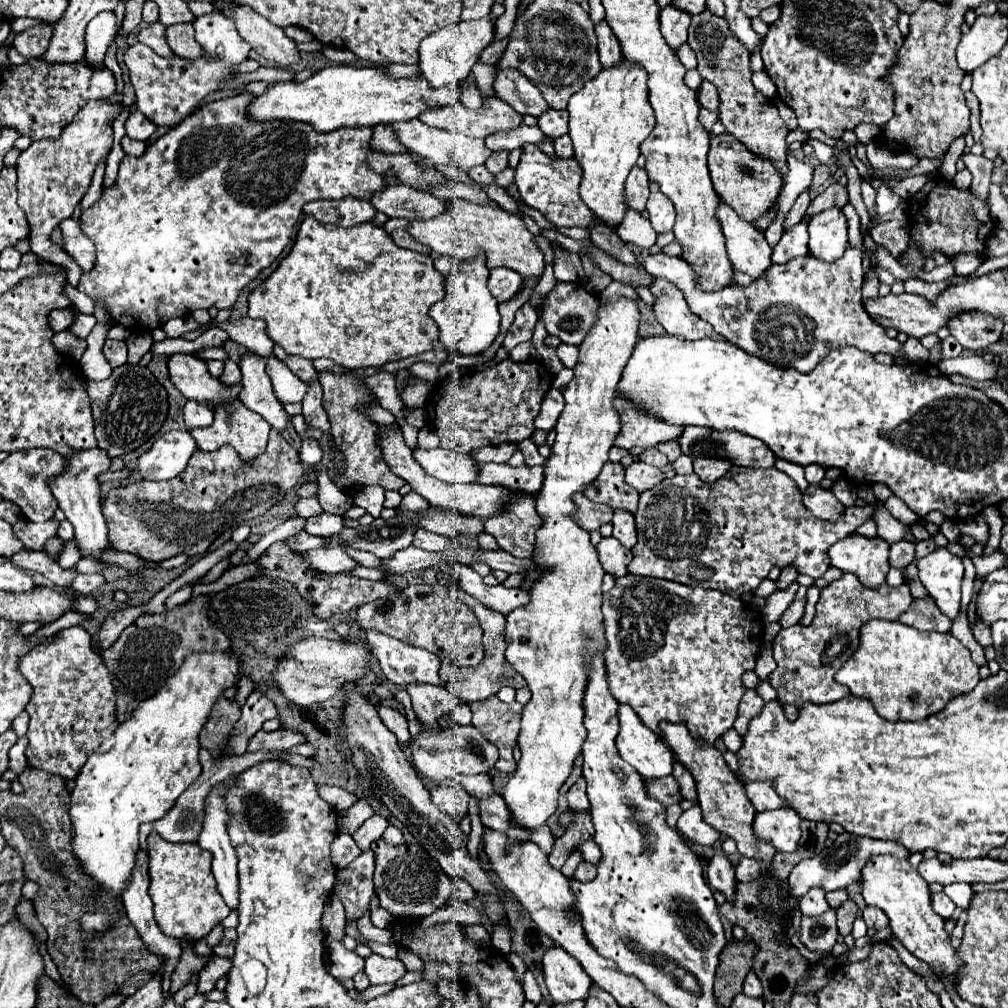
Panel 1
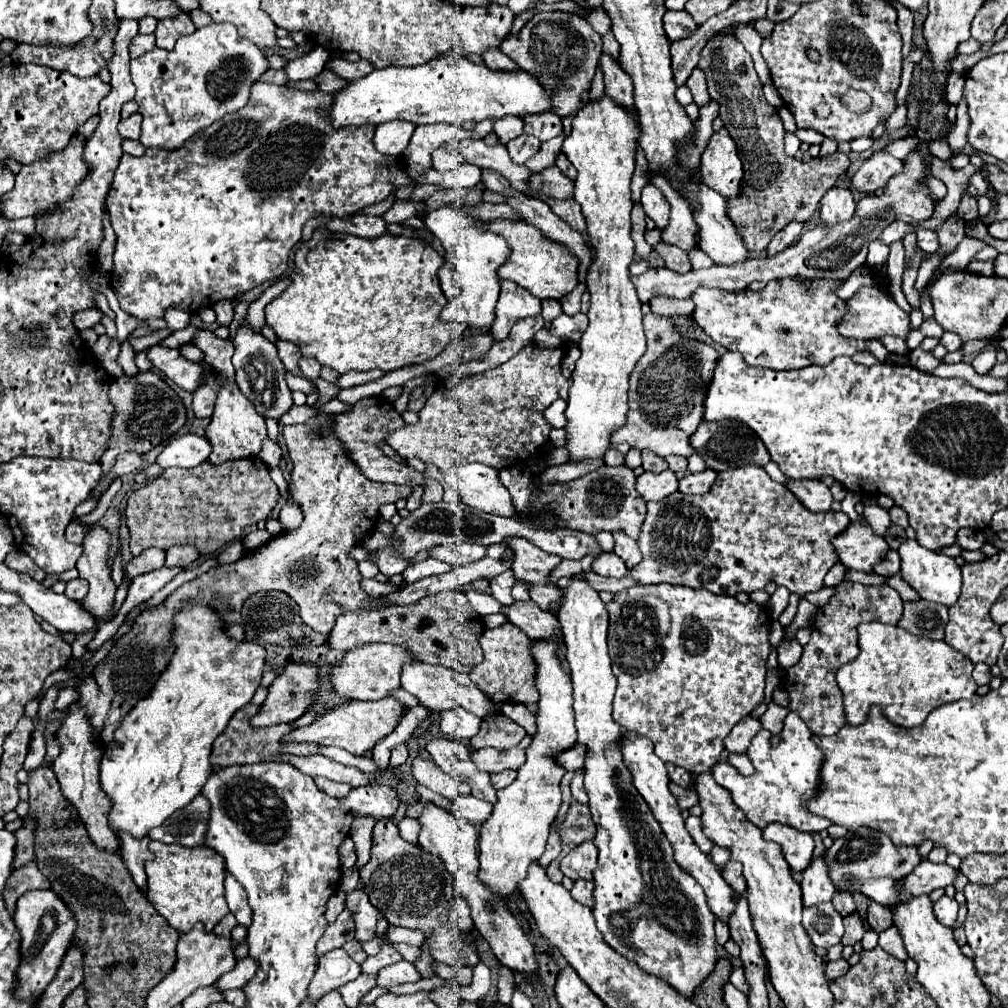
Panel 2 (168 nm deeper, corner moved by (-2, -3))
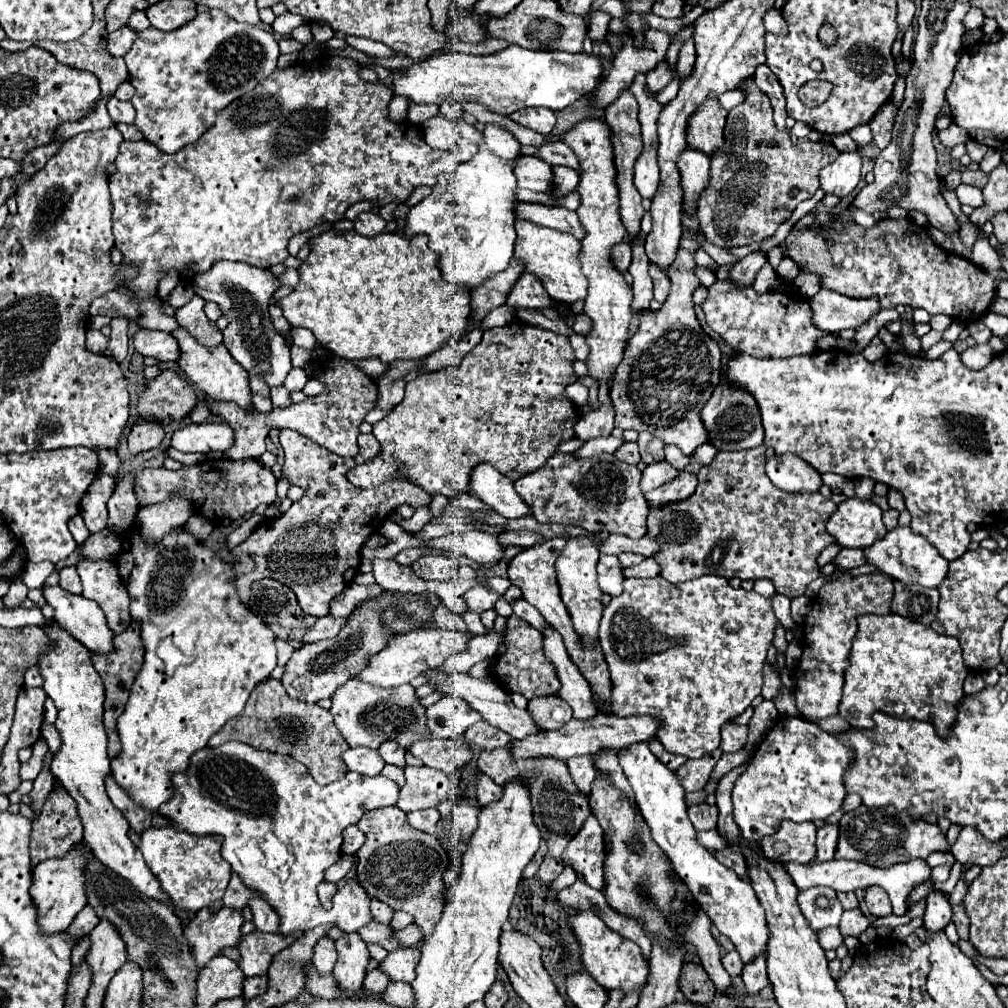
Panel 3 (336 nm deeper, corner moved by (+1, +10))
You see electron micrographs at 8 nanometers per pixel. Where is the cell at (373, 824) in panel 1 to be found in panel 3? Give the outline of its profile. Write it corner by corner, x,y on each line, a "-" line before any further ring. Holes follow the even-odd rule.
443,696
437,704
427,708
427,736
461,738
477,720
481,720
481,716
463,698

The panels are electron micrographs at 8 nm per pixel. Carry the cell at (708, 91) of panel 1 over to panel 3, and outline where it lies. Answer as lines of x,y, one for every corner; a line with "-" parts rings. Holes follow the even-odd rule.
687,40
677,58
679,80
685,80
693,72
693,64
695,64
695,46
693,46
693,40

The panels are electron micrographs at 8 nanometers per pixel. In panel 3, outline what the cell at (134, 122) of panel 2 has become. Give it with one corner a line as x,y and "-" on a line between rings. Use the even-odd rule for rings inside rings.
111,98
109,104
107,104
107,110
109,110
109,116
111,116
111,120
115,124
117,122
133,124
133,120
135,120
135,110
133,110
131,102
121,102
117,98

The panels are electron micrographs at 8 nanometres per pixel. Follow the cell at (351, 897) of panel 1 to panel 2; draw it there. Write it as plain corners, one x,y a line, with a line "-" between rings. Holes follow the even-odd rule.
342,911
338,915
338,919
326,927
322,939
318,941
316,945
316,957
336,949
336,947
342,947
346,941
352,941
354,939
354,921
352,921
352,913
350,911

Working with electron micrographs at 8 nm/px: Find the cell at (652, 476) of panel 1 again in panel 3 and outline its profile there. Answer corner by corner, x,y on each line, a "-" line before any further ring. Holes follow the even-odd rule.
665,460
649,464
643,470
643,478
641,478
641,490
643,490
643,494
655,490
657,486
663,486
665,482
673,480
677,474
679,474
679,470
673,468
673,466
669,466
669,462
665,462

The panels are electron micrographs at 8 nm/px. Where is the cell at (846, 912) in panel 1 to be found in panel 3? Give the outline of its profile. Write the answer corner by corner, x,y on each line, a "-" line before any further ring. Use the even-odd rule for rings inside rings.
853,908
843,912
839,930
843,936
859,936
867,926
869,926
869,920
865,918
865,914
859,908

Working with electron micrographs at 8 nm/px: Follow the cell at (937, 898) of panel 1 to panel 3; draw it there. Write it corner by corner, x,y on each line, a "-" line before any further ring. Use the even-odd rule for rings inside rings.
933,890
927,896
927,910
925,910
925,926
929,926
929,930
941,930
949,924
953,912
951,912
951,904
949,904
949,896
943,890

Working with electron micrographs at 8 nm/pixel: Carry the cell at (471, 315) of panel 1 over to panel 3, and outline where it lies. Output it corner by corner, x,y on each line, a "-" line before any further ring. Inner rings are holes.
487,124
483,134
485,140
479,144
477,156
465,162
457,172
441,174
433,192
409,210
405,228
405,236
427,234
427,246
437,254
445,280
471,290
509,266
517,236
513,228
517,188
513,158
519,156
519,142
501,126

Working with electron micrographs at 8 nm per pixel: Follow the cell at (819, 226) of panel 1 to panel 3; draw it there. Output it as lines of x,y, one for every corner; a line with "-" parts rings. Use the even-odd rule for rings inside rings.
843,152
835,162
819,172
821,190
839,198
847,198
861,180
861,158
857,152

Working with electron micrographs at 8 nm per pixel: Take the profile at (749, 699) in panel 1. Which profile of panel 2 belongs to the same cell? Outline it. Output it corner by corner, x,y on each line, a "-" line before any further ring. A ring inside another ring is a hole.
744,717
744,721
740,725
736,725
730,733
728,733
728,739
726,739
726,751
728,753
746,753
748,747
750,747
750,741
752,737
762,729
760,721
754,719
754,717

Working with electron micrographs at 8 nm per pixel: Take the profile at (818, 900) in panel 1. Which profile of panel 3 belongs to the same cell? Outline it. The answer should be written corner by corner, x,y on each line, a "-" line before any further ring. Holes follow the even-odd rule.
825,824
823,828
817,830
817,856
813,862
827,862
833,858
835,854
835,846
837,846
837,826
831,826
831,824

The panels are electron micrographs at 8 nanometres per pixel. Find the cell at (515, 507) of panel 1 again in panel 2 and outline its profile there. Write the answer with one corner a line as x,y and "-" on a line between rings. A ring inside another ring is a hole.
508,539
508,545
514,551
512,573
516,581
522,581
528,587
530,601
534,601
542,611
554,611
554,605
560,601
562,591
548,577
554,567
562,561
558,555
544,553
526,539

